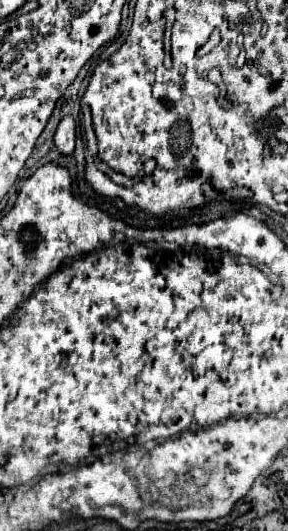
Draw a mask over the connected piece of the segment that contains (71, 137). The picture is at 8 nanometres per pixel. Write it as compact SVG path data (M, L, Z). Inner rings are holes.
M68 114L68 116L64 116L60 120L56 136L54 136L54 142L56 142L56 148L62 154L72 154L74 152L74 144L76 144L76 120L74 120L72 114Z

